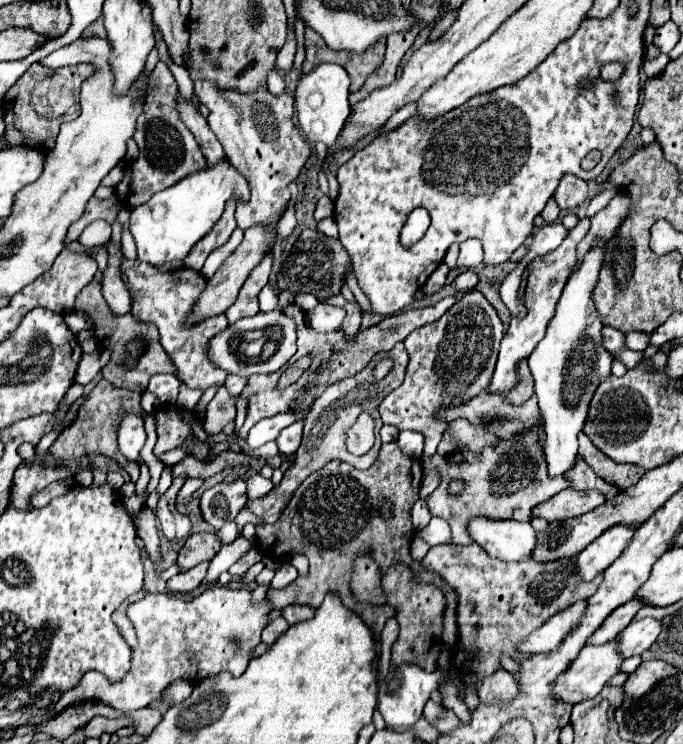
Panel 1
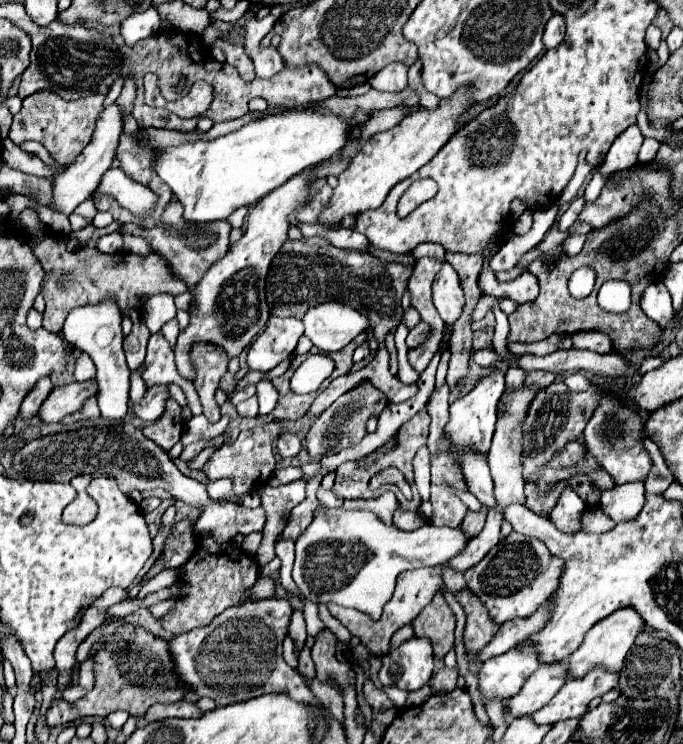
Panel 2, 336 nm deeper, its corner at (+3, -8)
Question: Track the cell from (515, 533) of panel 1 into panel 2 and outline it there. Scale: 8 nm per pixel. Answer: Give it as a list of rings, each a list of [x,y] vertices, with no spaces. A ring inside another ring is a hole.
[[[330,508],[316,516],[296,540],[292,578],[312,602],[336,602],[378,620],[382,606],[394,592],[394,582],[400,572],[444,564],[458,556],[466,544],[468,538],[460,528],[424,524],[418,530],[404,532],[396,526],[386,526],[366,510]]]

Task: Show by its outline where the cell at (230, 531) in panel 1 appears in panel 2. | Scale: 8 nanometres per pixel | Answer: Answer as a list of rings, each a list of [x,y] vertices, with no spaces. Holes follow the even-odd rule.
[[[166,568],[166,570],[162,570],[158,576],[154,576],[152,580],[148,580],[148,582],[140,588],[138,598],[144,598],[144,596],[150,594],[150,592],[156,592],[156,590],[160,590],[160,588],[166,588],[166,586],[174,584],[176,580],[178,580],[178,568]]]

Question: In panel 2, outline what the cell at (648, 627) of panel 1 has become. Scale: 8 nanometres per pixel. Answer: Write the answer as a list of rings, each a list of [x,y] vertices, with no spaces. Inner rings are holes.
[[[594,668],[582,680],[568,680],[562,690],[538,712],[534,712],[536,724],[556,724],[560,720],[578,718],[586,712],[586,706],[596,696],[604,696],[620,680],[620,672],[606,672],[606,668]]]

